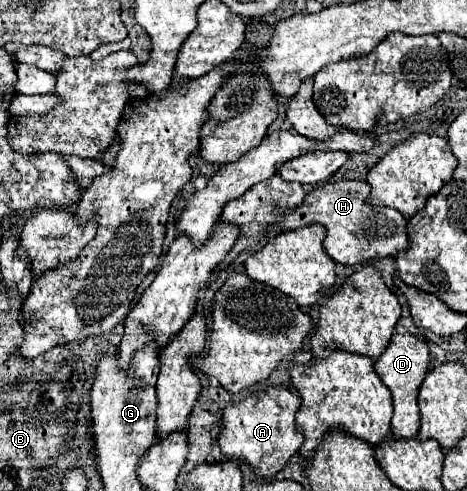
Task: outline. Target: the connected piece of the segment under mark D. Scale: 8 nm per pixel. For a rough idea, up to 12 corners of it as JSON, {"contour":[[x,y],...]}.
{"contour":[[394,333],[374,369],[392,393],[392,437],[416,437],[428,345]]}

